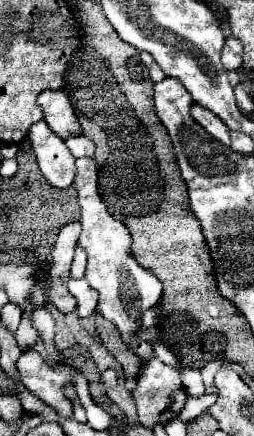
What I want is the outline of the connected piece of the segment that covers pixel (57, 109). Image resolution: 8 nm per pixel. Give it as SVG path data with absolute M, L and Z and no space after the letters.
M43 90L37 96L37 104L45 114L45 122L61 140L71 138L71 134L81 134L79 120L65 90Z

